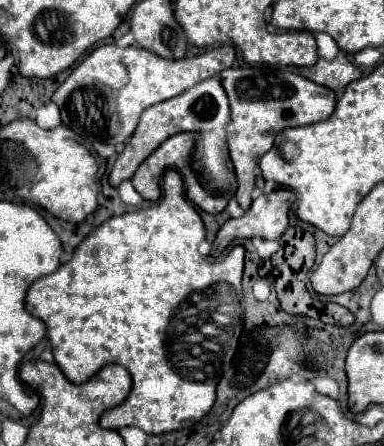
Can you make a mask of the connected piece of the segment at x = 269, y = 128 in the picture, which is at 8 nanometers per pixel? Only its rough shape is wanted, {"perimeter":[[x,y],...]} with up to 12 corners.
{"perimeter":[[270,65],[220,73],[236,199],[284,127],[328,119],[336,93]]}

